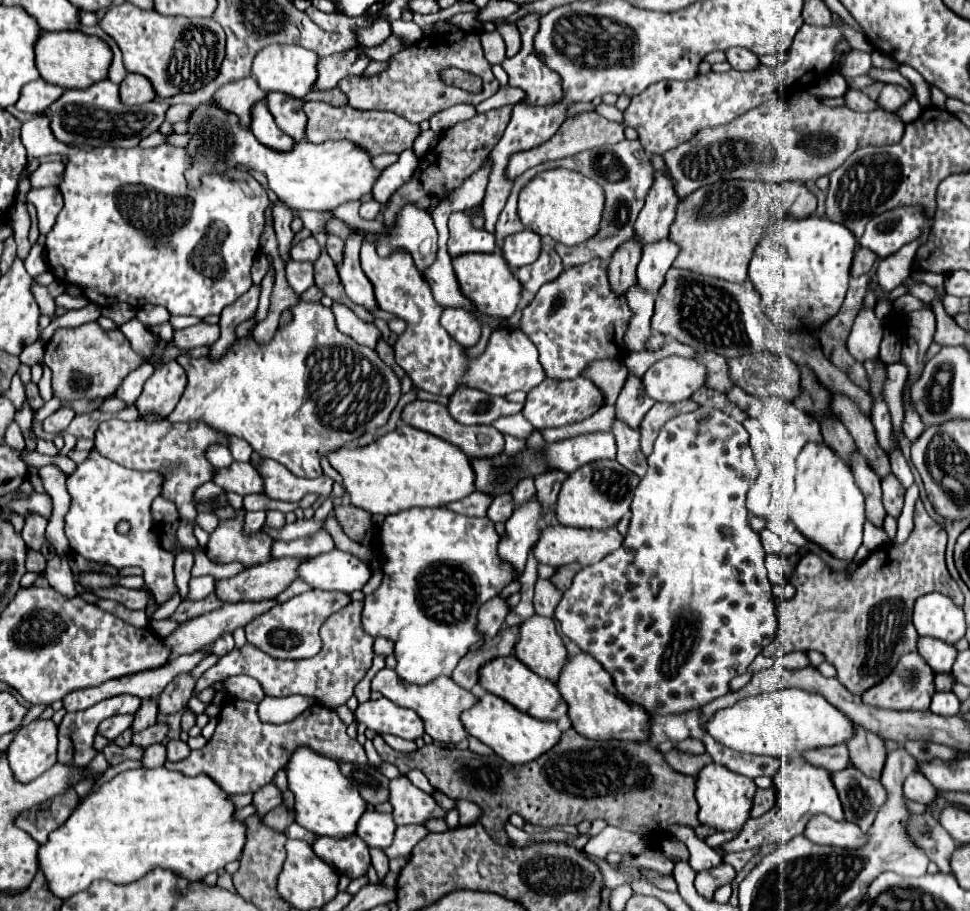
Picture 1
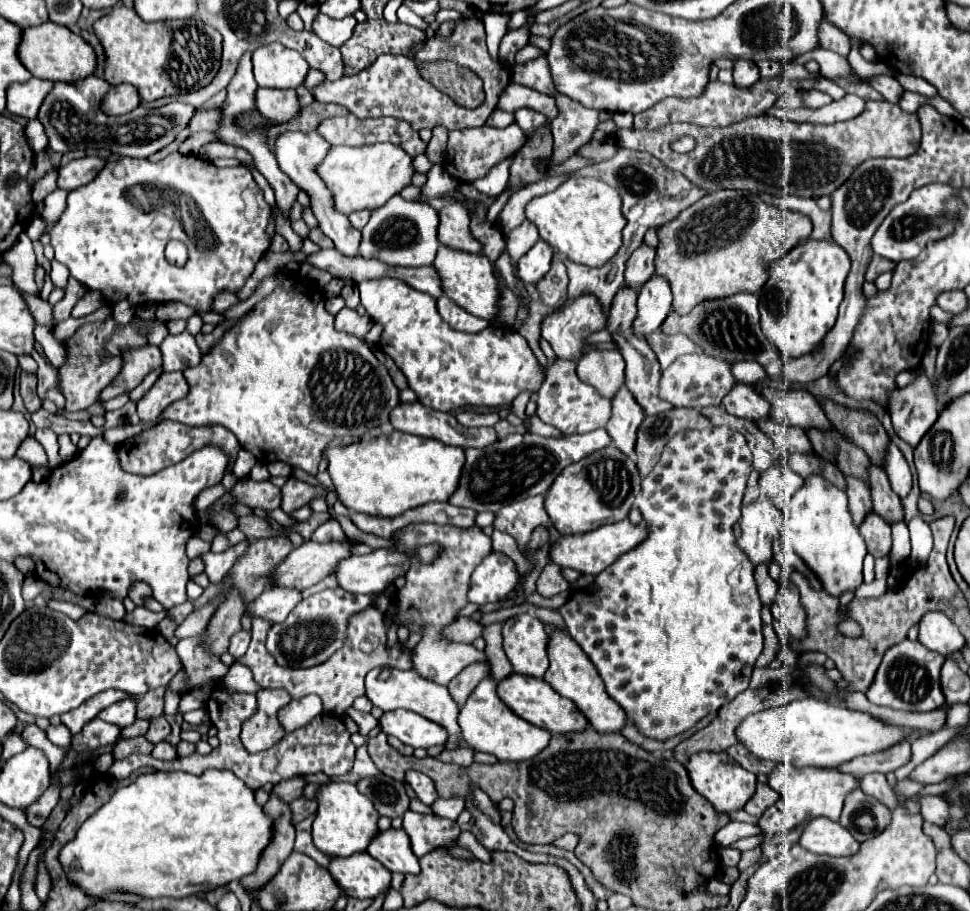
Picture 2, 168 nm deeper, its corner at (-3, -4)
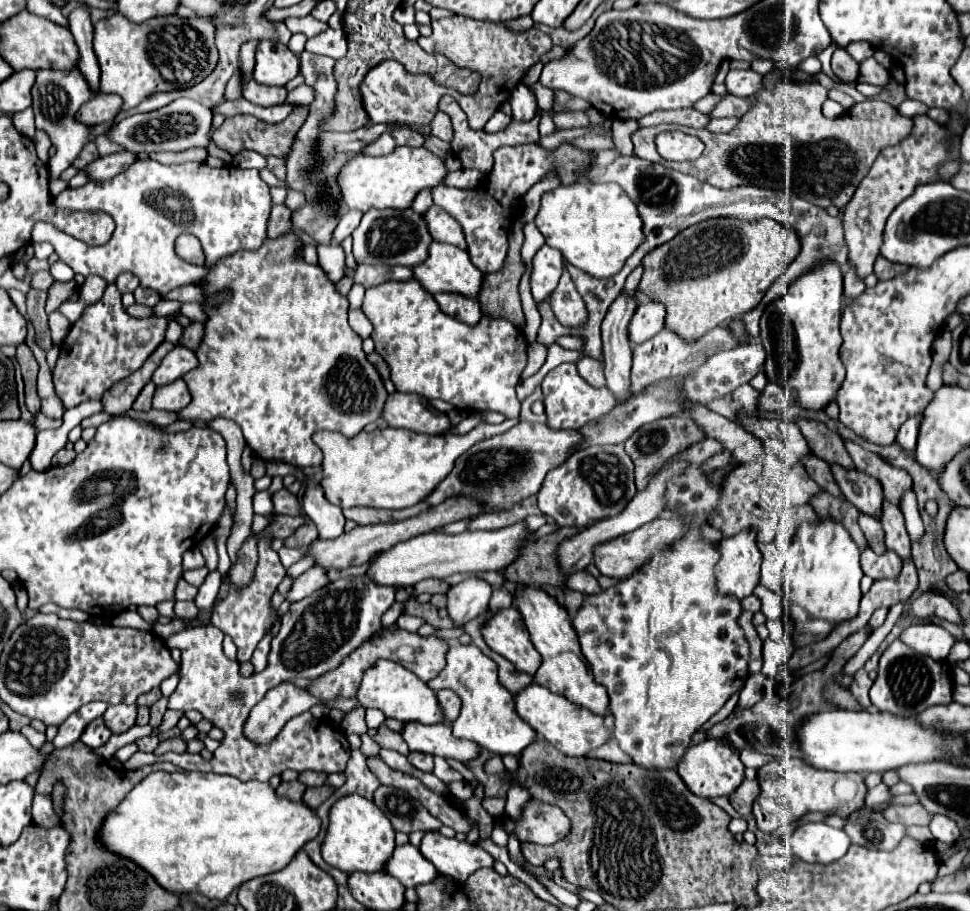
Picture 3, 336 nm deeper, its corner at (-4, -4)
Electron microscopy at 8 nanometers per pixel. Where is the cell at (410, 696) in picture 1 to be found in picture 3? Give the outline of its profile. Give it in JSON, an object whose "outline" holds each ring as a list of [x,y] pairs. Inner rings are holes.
{"outline":[[[377,660],[375,666],[363,672],[361,686],[357,690],[357,700],[363,708],[377,708],[387,718],[395,718],[399,722],[419,722],[419,724],[437,724],[443,718],[441,706],[437,702],[435,692],[421,682],[413,672],[403,668],[391,660]]]}

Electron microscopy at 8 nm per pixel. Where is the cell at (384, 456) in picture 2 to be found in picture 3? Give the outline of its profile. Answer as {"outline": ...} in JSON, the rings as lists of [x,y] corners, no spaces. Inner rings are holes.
{"outline":[[[507,418],[497,426],[479,424],[465,436],[457,436],[457,434],[431,436],[431,434],[415,434],[411,430],[399,430],[399,428],[385,428],[385,430],[377,428],[373,432],[361,432],[353,438],[329,430],[315,432],[313,440],[323,450],[321,488],[325,492],[325,498],[339,508],[371,506],[371,508],[397,510],[397,508],[413,506],[423,498],[427,498],[437,488],[437,484],[453,468],[457,456],[461,456],[467,448],[471,448],[479,440],[507,432],[517,422],[521,420]]]}

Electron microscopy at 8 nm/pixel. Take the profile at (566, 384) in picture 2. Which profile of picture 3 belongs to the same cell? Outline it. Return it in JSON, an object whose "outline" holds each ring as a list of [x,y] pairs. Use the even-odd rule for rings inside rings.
{"outline":[[[559,364],[553,368],[545,378],[543,378],[543,402],[545,402],[545,414],[547,414],[547,424],[555,430],[561,428],[573,428],[579,430],[587,422],[599,420],[611,408],[617,404],[615,396],[609,392],[609,388],[593,388],[589,386],[577,372],[575,364]]]}

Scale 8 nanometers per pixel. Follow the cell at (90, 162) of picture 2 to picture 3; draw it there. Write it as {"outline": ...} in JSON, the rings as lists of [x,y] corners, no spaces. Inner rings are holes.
{"outline":[[[115,152],[103,158],[97,158],[95,162],[91,162],[85,170],[89,172],[91,180],[109,180],[121,172],[125,172],[125,168],[129,168],[131,164],[137,162],[137,152]]]}

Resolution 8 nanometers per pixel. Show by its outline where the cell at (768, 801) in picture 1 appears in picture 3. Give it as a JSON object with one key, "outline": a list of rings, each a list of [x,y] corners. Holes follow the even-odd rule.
{"outline":[[[743,780],[741,786],[729,796],[729,802],[741,816],[747,816],[747,814],[751,814],[751,806],[753,806],[755,798],[759,796],[759,792],[761,790],[759,790],[757,780]]]}

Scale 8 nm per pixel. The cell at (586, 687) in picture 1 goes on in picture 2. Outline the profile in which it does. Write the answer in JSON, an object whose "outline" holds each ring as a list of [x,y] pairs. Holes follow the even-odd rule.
{"outline":[[[552,630],[550,644],[548,644],[548,658],[550,658],[550,668],[544,674],[544,680],[560,696],[572,700],[584,712],[584,716],[588,716],[588,722],[596,732],[602,732],[602,734],[620,732],[626,724],[632,722],[628,720],[626,712],[606,694],[604,682],[600,680],[600,674],[596,672],[596,666],[592,664],[592,660],[588,660],[586,652],[566,632]]]}

